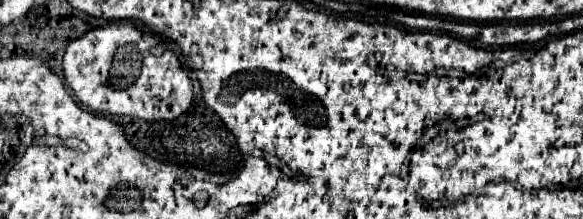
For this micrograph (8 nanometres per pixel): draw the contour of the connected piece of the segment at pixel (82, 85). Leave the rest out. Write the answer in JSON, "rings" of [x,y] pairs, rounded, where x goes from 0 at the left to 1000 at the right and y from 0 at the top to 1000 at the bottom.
{"rings":[[[196,100],[148,146],[141,174],[117,201],[110,247],[110,374],[127,411],[137,475],[151,484],[158,511],[192,521],[192,530],[226,530],[244,548],[295,548],[305,539],[329,457],[329,384],[312,320],[302,247],[281,228],[274,247],[257,237],[268,210],[268,164],[240,146],[220,100]]]}

